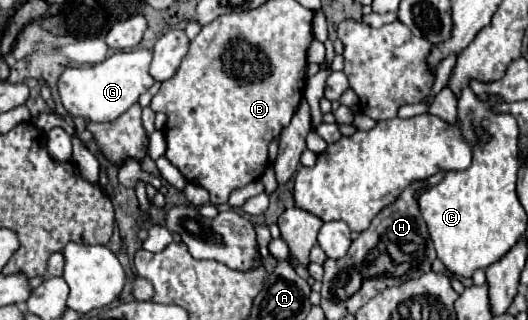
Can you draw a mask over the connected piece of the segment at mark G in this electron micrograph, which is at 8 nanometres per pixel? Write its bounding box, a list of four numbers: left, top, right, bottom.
[58,49,154,123]

